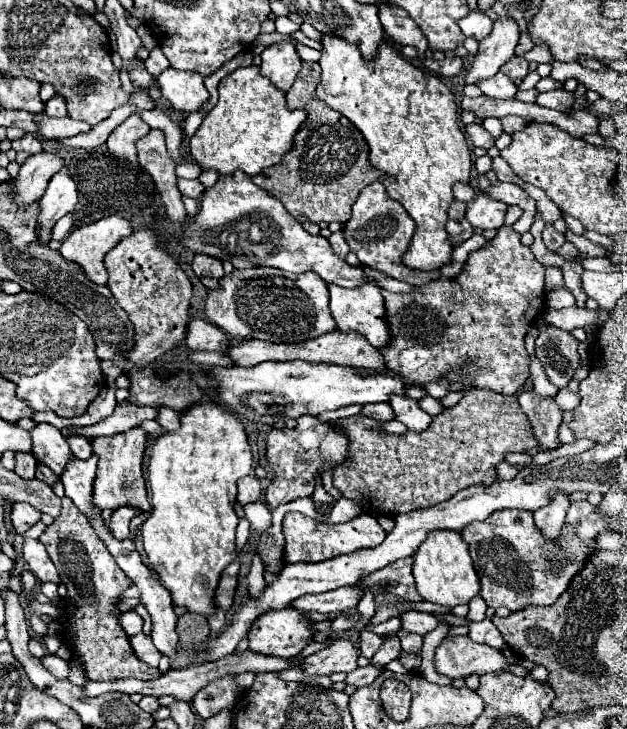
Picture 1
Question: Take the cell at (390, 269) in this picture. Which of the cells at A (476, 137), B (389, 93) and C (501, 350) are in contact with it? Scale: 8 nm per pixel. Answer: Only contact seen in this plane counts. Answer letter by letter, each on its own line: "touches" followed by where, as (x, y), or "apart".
A: apart
B: touches (413, 231)
C: touches (428, 282)

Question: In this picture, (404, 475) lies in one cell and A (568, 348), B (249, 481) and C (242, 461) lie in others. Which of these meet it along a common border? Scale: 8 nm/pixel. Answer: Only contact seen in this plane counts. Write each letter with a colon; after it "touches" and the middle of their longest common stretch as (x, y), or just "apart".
A: apart
B: apart
C: apart

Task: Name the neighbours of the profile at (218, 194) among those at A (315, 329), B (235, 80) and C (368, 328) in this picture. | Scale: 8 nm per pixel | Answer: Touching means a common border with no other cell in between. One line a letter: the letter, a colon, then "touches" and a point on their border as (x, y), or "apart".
A: touches (286, 271)
B: touches (235, 171)
C: touches (352, 287)

